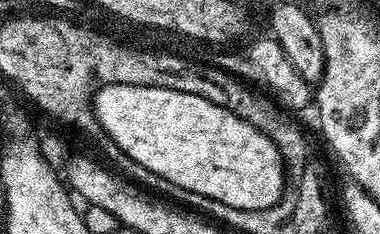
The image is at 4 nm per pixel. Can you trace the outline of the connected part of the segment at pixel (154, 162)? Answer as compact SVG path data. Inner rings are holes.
M103 84L93 94L93 113L99 121L100 131L115 142L121 154L131 157L149 172L163 177L177 188L198 192L229 204L229 208L242 210L263 210L277 205L284 197L283 176L285 165L282 153L269 136L253 128L253 124L227 110L226 106L205 96L194 96L195 122L187 118L183 122L183 102L189 96L180 90L170 90L160 86L130 86L129 84ZM183 126L191 130L195 126L195 138L187 138Z

